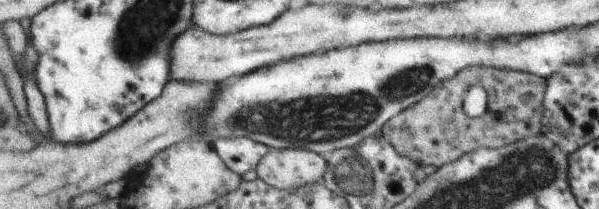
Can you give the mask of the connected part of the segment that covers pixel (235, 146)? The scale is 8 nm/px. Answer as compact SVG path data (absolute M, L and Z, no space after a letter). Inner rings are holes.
M250 137L221 138L213 143L213 147L227 167L240 176L251 169L256 170L259 162L272 150L268 145Z

